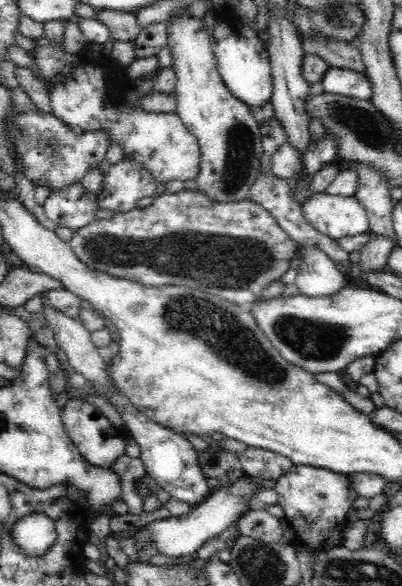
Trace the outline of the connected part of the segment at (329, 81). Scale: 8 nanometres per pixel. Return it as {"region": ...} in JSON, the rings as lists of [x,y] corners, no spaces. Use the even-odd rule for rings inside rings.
{"region":[[[329,66],[321,83],[324,92],[348,95],[350,98],[371,100],[374,93],[368,77],[365,74],[356,74],[350,69]]]}

